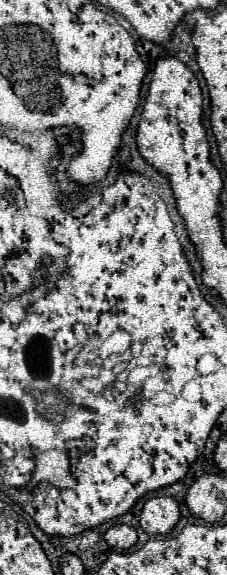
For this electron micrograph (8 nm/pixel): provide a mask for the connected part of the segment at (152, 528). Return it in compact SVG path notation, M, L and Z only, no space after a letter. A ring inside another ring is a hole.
M151 497L145 501L139 523L149 535L167 535L179 521L179 505L171 497Z

